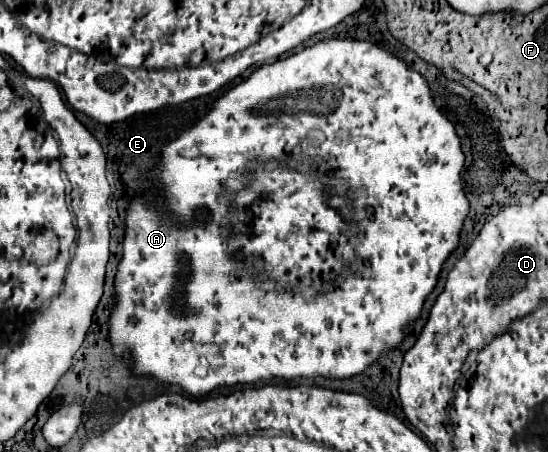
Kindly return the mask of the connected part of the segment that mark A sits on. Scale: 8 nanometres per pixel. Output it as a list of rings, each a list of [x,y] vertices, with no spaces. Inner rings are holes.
[[[352,39],[320,41],[314,47],[306,47],[304,51],[300,51],[296,55],[290,55],[288,59],[282,59],[282,61],[276,61],[272,65],[260,67],[244,83],[236,85],[224,97],[220,97],[214,103],[214,107],[202,119],[196,121],[196,125],[192,125],[188,131],[184,131],[180,137],[176,137],[174,141],[170,141],[162,149],[162,161],[156,167],[156,175],[164,183],[164,195],[168,199],[170,213],[174,215],[174,219],[168,219],[168,217],[160,215],[158,211],[144,207],[142,201],[134,201],[132,207],[128,209],[124,253],[122,253],[120,267],[118,267],[118,273],[116,273],[118,299],[116,299],[116,307],[112,309],[112,315],[110,315],[110,339],[112,339],[112,345],[114,345],[114,353],[118,357],[128,357],[130,355],[136,375],[152,375],[158,381],[180,385],[182,389],[186,389],[188,393],[192,393],[196,397],[206,395],[214,387],[266,383],[271,381],[272,377],[294,379],[294,377],[324,375],[324,377],[344,379],[344,377],[352,377],[352,375],[362,373],[384,351],[396,347],[402,341],[402,337],[404,337],[402,329],[420,315],[422,303],[424,303],[426,295],[434,289],[434,285],[438,281],[438,273],[440,273],[446,257],[458,245],[458,235],[460,235],[462,223],[468,215],[468,199],[464,197],[464,189],[462,189],[462,181],[460,181],[462,165],[464,165],[464,153],[460,149],[460,139],[454,131],[454,125],[434,105],[428,83],[424,81],[424,77],[416,71],[410,71],[404,61],[396,59],[394,55],[386,53],[384,49],[380,49],[380,47],[376,47],[368,41],[352,41]],[[276,97],[286,97],[286,113],[266,113],[266,107],[270,103],[274,103]],[[306,159],[308,161],[314,161],[314,159],[326,161],[326,165],[330,167],[328,175],[338,177],[346,183],[346,199],[350,203],[352,219],[360,219],[360,223],[376,223],[376,227],[372,229],[372,243],[376,243],[376,247],[374,247],[374,251],[370,251],[370,255],[364,255],[364,263],[360,263],[358,257],[356,257],[356,247],[360,243],[358,225],[344,219],[346,217],[344,213],[348,213],[348,207],[344,207],[344,197],[328,195],[326,185],[322,185],[316,177],[306,175],[306,173],[298,173],[298,171],[294,171],[286,165],[286,163],[290,163],[298,169],[304,169]],[[260,163],[262,165],[272,163],[272,165],[260,169],[258,179],[252,181],[250,187],[238,191],[236,197],[234,197],[236,221],[232,225],[232,231],[234,233],[248,233],[248,235],[238,235],[232,241],[232,251],[242,253],[246,257],[254,255],[254,259],[252,259],[254,271],[262,279],[264,277],[276,279],[276,283],[304,283],[304,289],[308,289],[308,287],[314,287],[312,281],[316,281],[316,287],[318,287],[318,279],[326,277],[330,283],[322,283],[320,285],[322,289],[314,291],[310,297],[306,297],[300,289],[280,289],[280,287],[266,289],[266,287],[262,287],[262,283],[258,279],[254,279],[254,275],[250,275],[248,267],[240,259],[236,259],[236,255],[228,247],[228,237],[226,237],[226,231],[222,229],[224,227],[222,225],[228,225],[233,221],[234,214],[231,201],[234,190],[222,192],[220,187],[230,178],[237,180],[241,185],[240,187],[244,187],[249,182],[250,175],[254,175],[254,167],[258,167]],[[202,207],[206,207],[210,211],[210,219],[206,219],[206,221],[202,219],[200,213],[196,213]],[[182,269],[190,269],[190,277],[188,277],[190,281],[186,281],[184,285],[178,283],[178,273]],[[176,291],[180,291],[182,299],[184,299],[184,311],[182,313],[172,313],[172,297],[176,295]],[[196,345],[214,345],[214,347],[218,347],[218,353],[220,353],[224,365],[220,369],[214,369],[208,363],[208,359],[202,357],[196,351]]]

